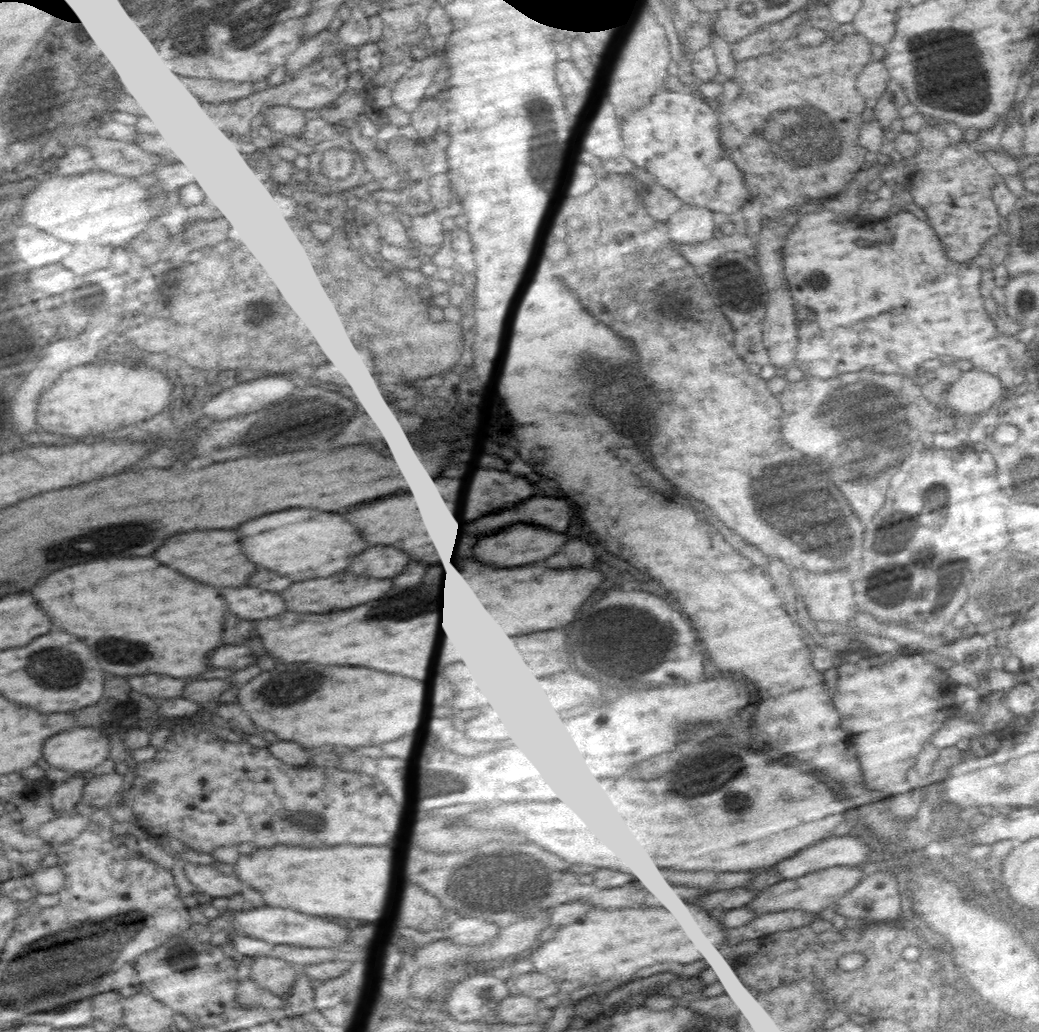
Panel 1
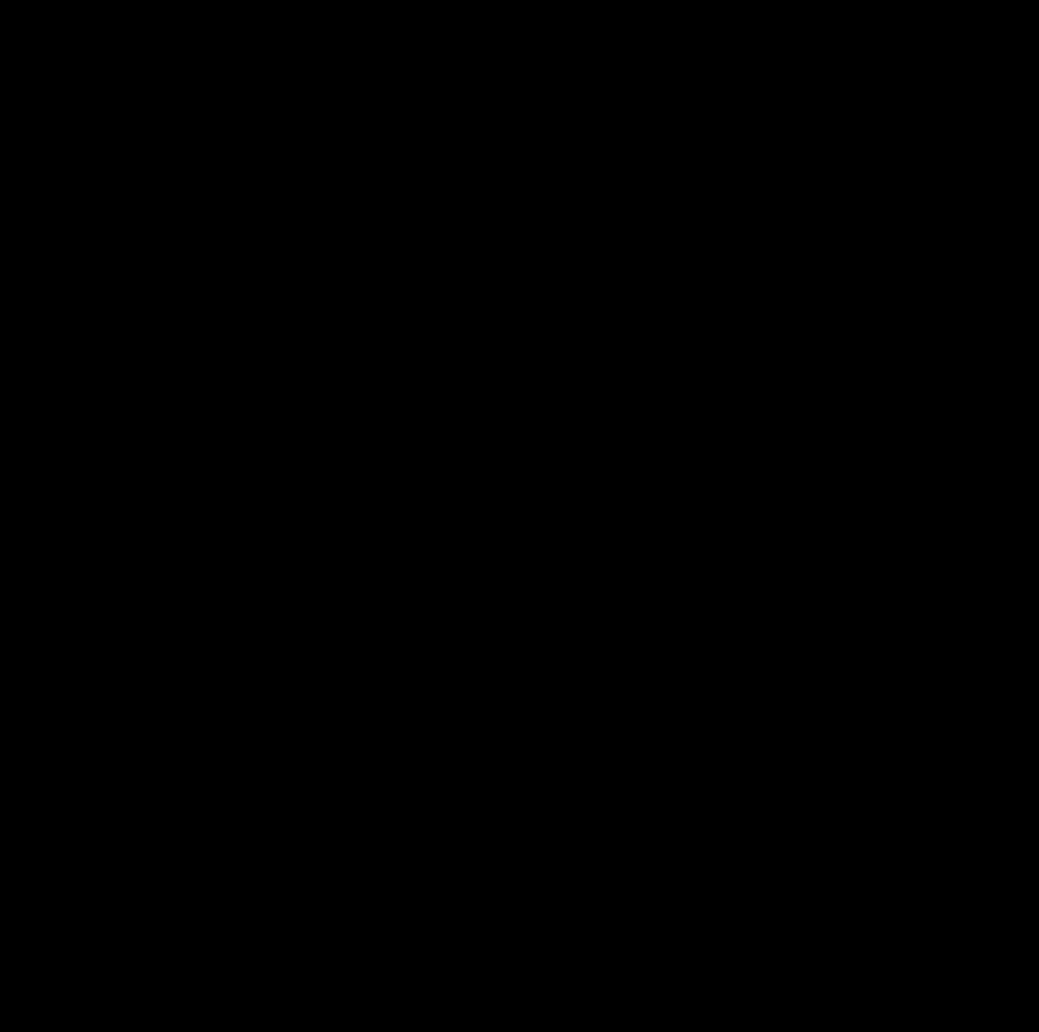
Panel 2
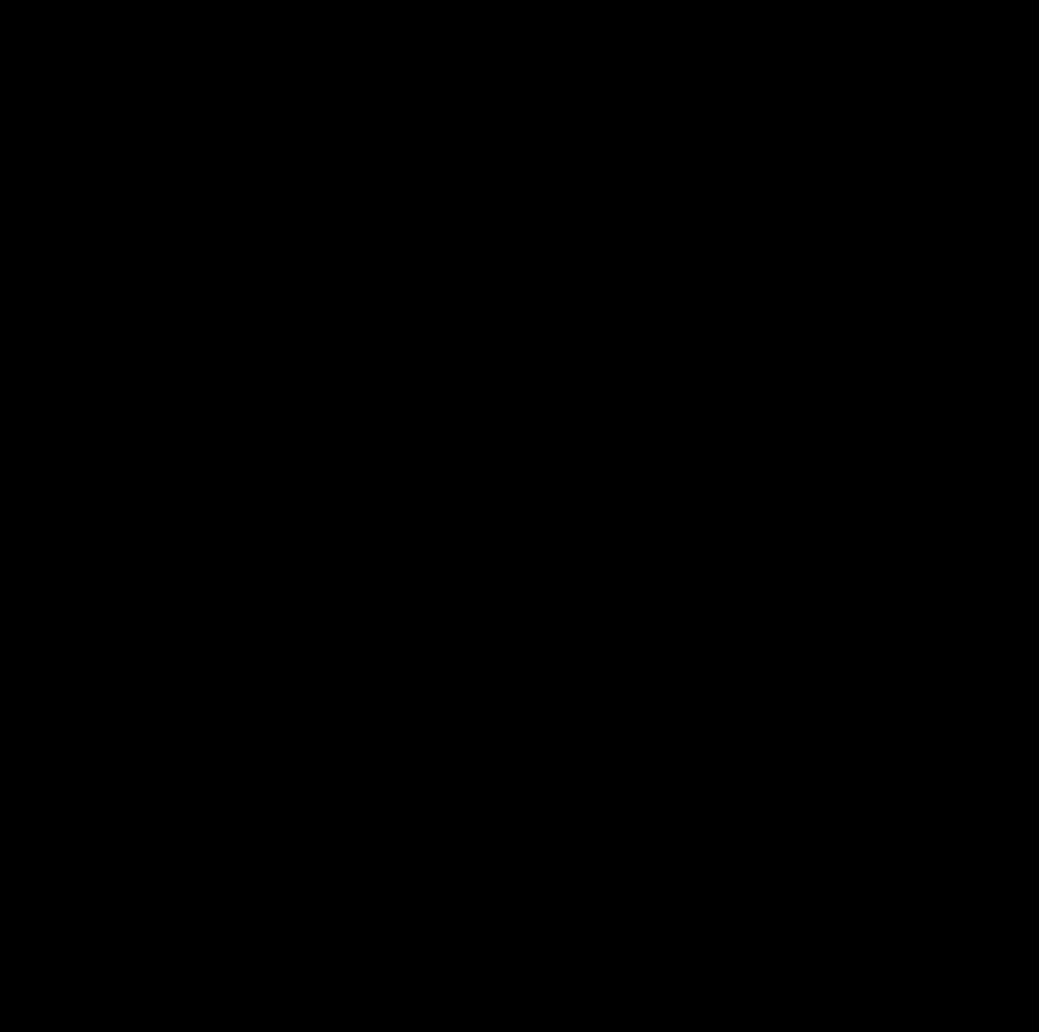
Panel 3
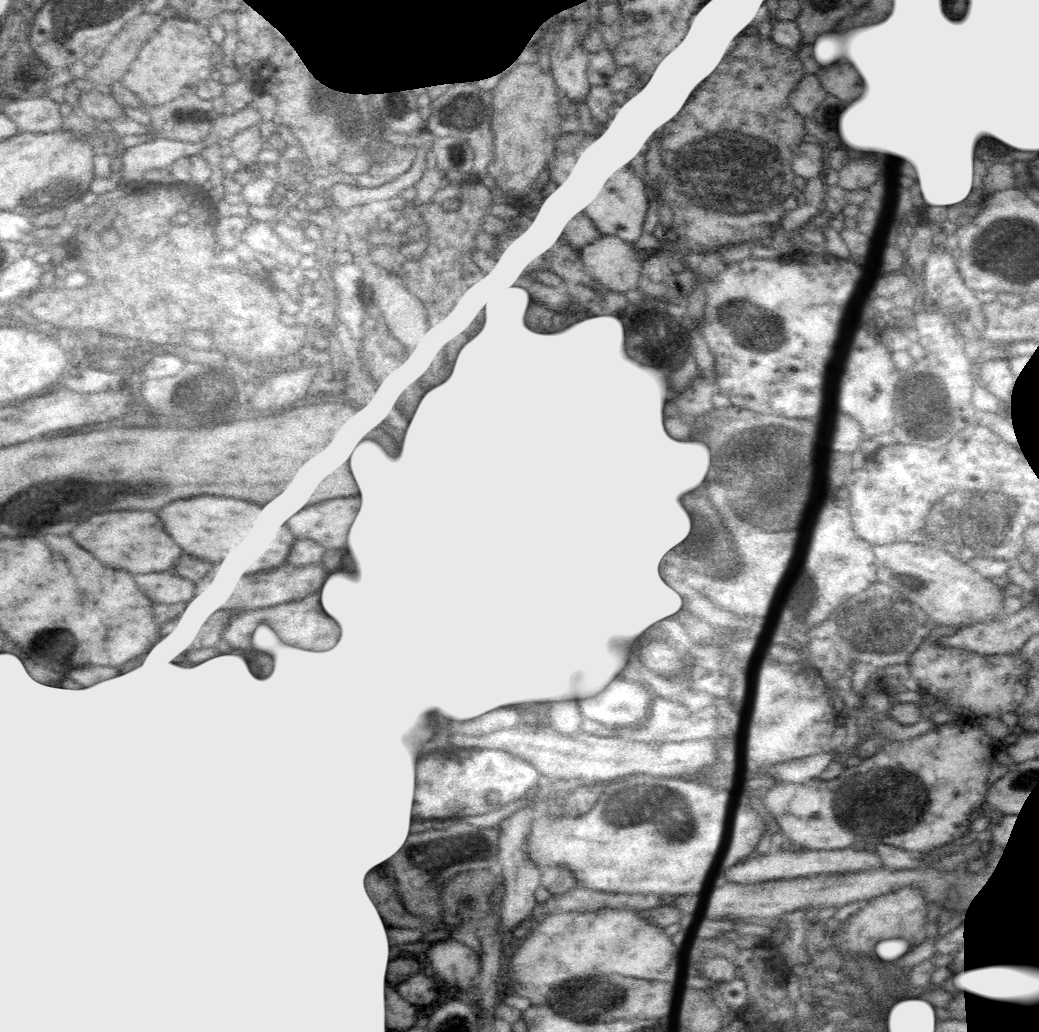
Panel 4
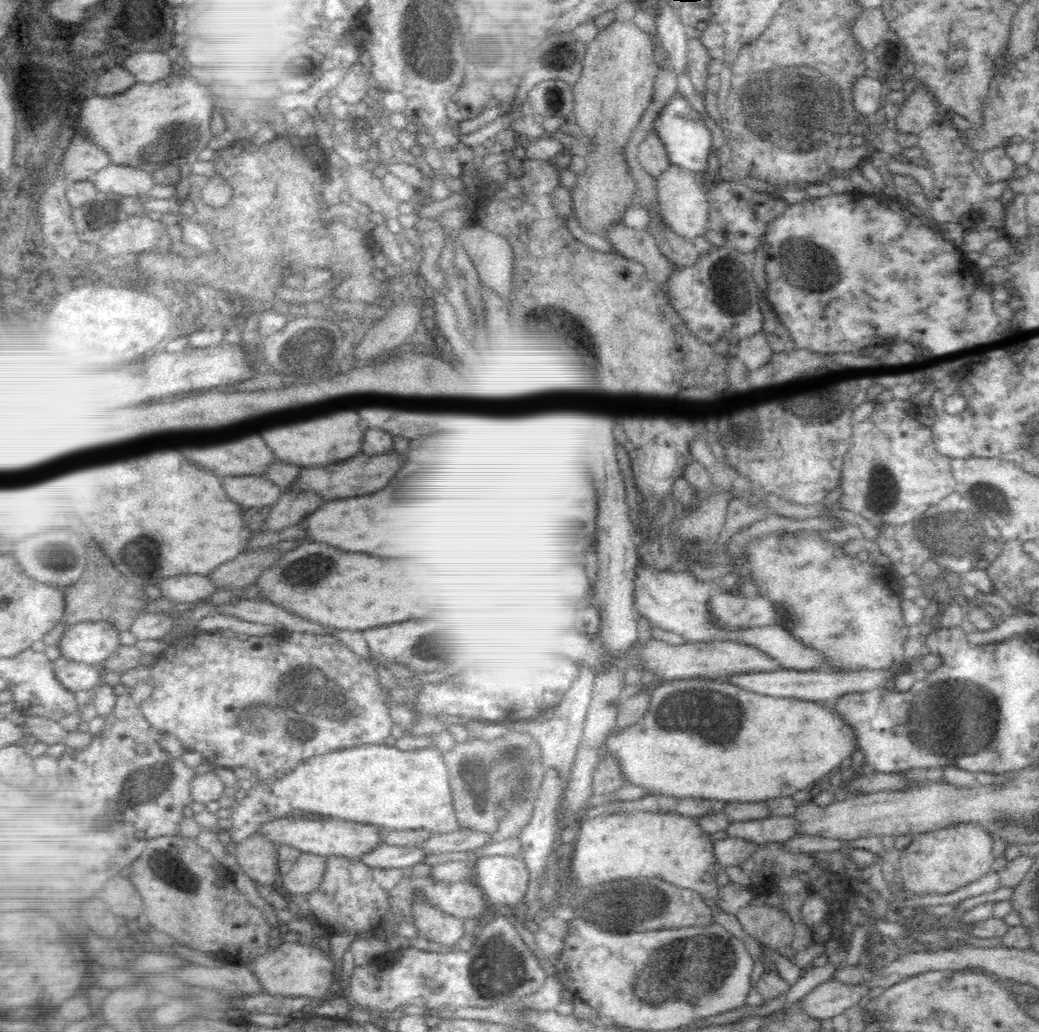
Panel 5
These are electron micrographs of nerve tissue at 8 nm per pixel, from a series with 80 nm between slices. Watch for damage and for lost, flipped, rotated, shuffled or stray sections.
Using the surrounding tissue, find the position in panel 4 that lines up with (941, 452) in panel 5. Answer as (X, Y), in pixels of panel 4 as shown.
(859, 537)

